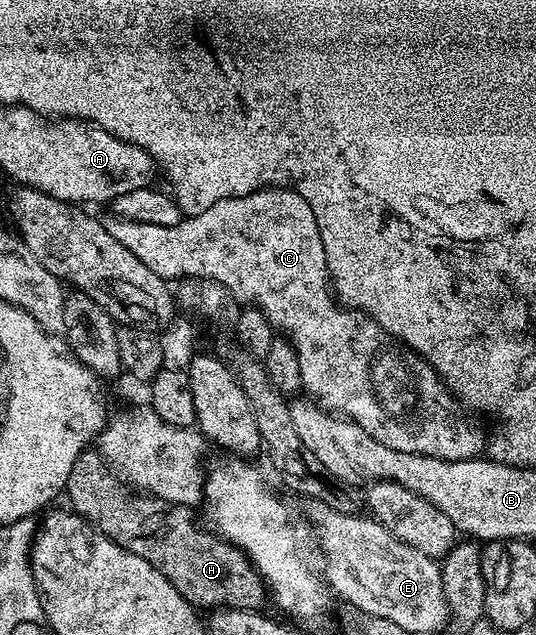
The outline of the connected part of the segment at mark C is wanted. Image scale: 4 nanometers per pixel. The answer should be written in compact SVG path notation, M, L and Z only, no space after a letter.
M295 187L259 188L258 191L245 196L226 198L222 202L214 202L214 206L210 206L210 210L202 210L202 214L184 216L174 226L150 226L150 222L130 222L112 218L112 221L107 221L106 227L111 237L117 242L122 242L122 246L126 246L126 250L130 250L130 254L134 254L138 262L145 264L149 270L154 270L154 274L158 274L163 280L169 282L177 278L213 280L221 284L241 305L262 310L262 314L271 322L273 329L283 334L296 351L298 370L302 370L303 391L320 407L327 408L329 412L339 414L344 419L353 420L355 424L362 426L362 430L366 430L370 438L382 442L382 446L390 446L390 450L402 450L406 454L433 456L439 460L475 460L483 453L480 452L483 448L485 451L486 436L484 440L483 426L467 416L469 413L465 411L460 401L445 388L440 375L412 348L405 348L399 340L393 340L391 334L382 330L382 326L378 326L378 322L372 317L364 315L363 312L345 308L338 303L332 290L332 281L328 279L328 263L322 246L322 238L318 234L318 222L314 218L314 210L310 210L306 198L302 198L302 194L298 194Z

